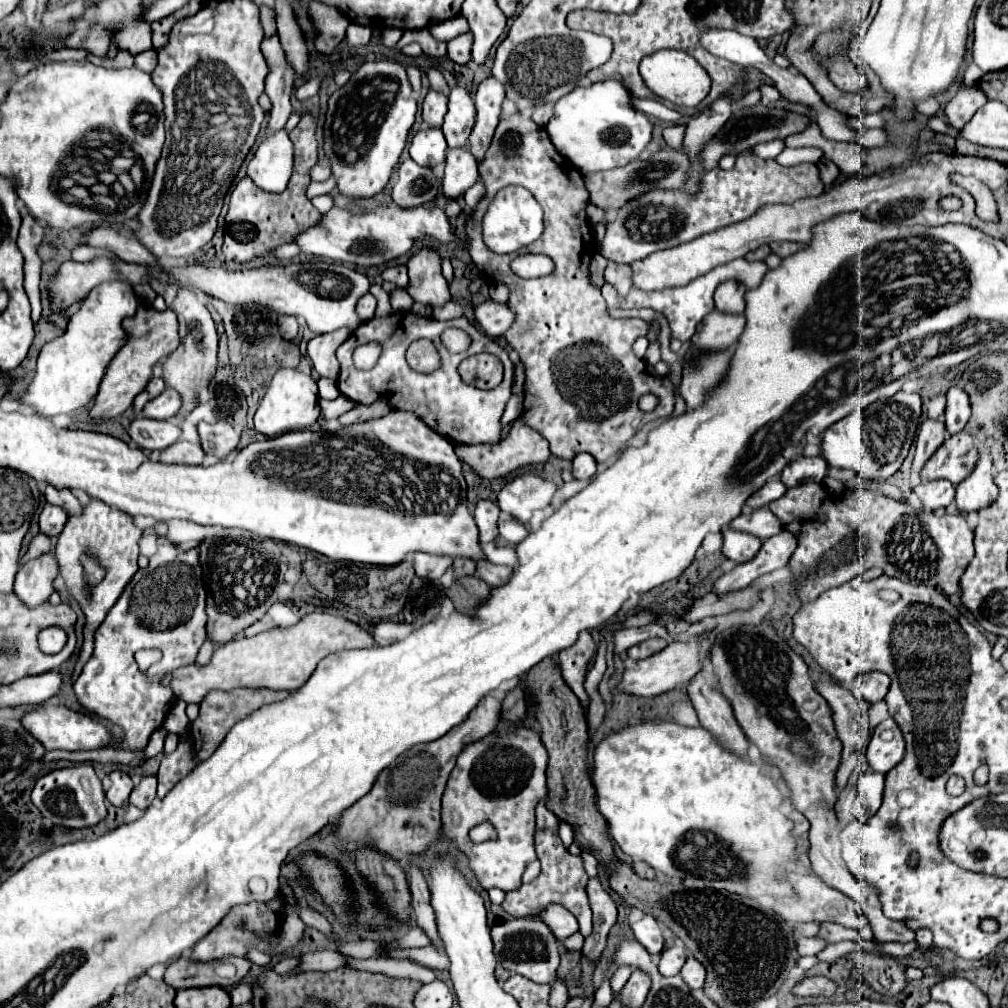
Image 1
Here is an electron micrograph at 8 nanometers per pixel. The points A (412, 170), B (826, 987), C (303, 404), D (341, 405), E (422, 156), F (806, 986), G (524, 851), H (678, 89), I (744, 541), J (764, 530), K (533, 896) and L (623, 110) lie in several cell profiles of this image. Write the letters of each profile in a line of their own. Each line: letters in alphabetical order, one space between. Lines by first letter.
A
B F
C
D
E
G
H
I
J
K
L

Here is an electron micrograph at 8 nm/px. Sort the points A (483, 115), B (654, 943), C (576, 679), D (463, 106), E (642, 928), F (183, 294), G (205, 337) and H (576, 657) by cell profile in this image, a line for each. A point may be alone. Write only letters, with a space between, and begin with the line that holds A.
A
B E
C H
D
F G

